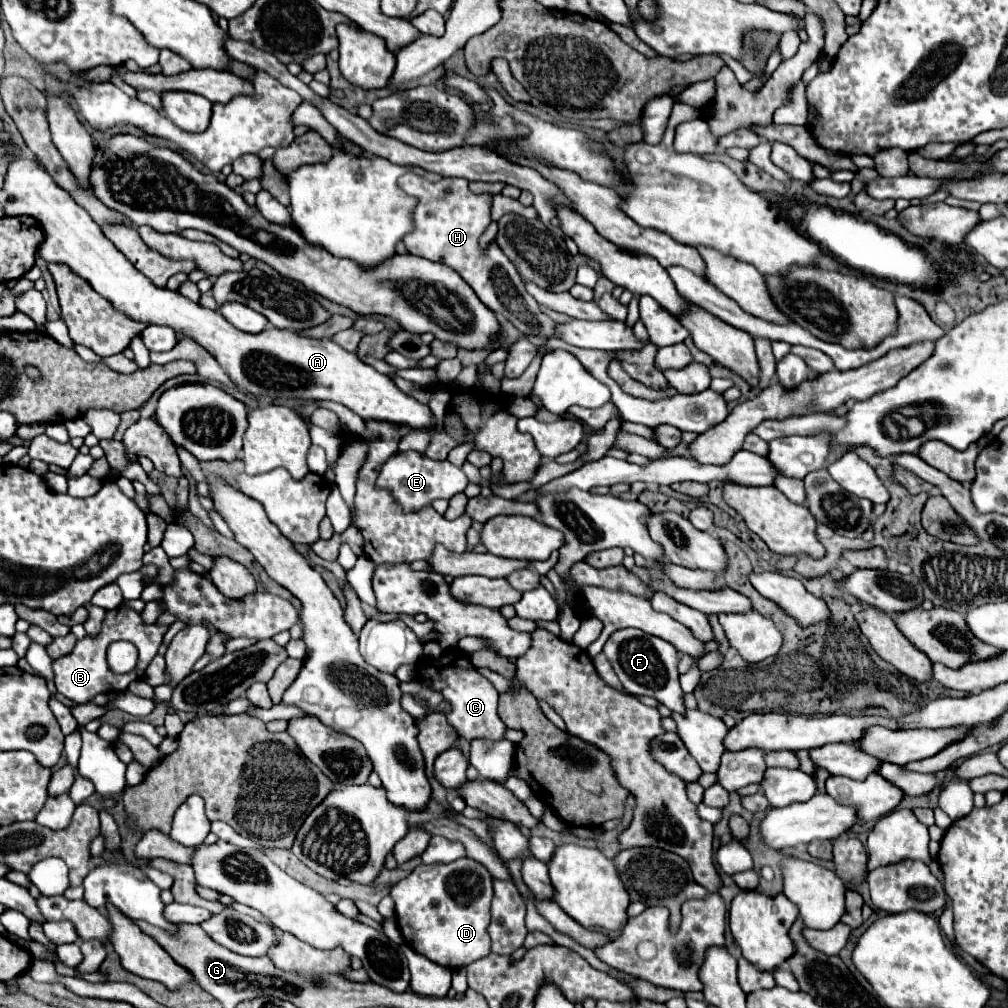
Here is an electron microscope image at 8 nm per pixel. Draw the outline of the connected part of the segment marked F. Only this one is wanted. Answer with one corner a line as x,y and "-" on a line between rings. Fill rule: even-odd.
626,628
626,630
614,632
608,638
608,642
604,644
604,654
608,656
624,690
628,690
630,694
638,694
638,696
652,696
652,698
660,700
664,706
668,706
672,712
686,714
684,692
678,682
680,674
676,674
680,654
670,642
664,642
650,634
644,634
642,630

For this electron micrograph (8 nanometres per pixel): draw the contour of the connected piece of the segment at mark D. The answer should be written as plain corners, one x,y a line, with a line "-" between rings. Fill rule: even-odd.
460,858
450,864
421,864
408,878
404,878
392,888
390,896
396,904
396,918
406,944
412,946
412,950
416,950
418,954
426,956
428,960
446,966
450,970
458,970
490,954
488,924
490,924
490,900
492,900
492,876
480,862

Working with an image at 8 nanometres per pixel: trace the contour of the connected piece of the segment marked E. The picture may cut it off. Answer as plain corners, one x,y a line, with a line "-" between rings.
398,452
394,454
384,466
382,466
382,472
378,476
378,482
376,482
378,488
386,488
394,494
394,498
402,504
404,510
408,512
416,512
420,510
422,506
428,506
432,504
436,498
446,498
450,500
454,494
460,494
464,492
464,488
468,486
468,478
466,474
450,464
448,460
430,460
426,456
422,456
420,452

